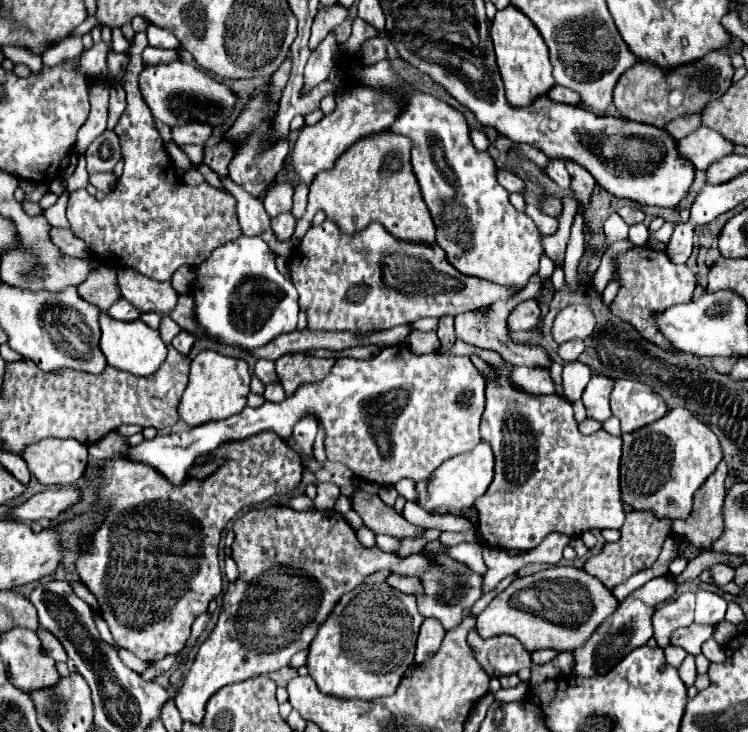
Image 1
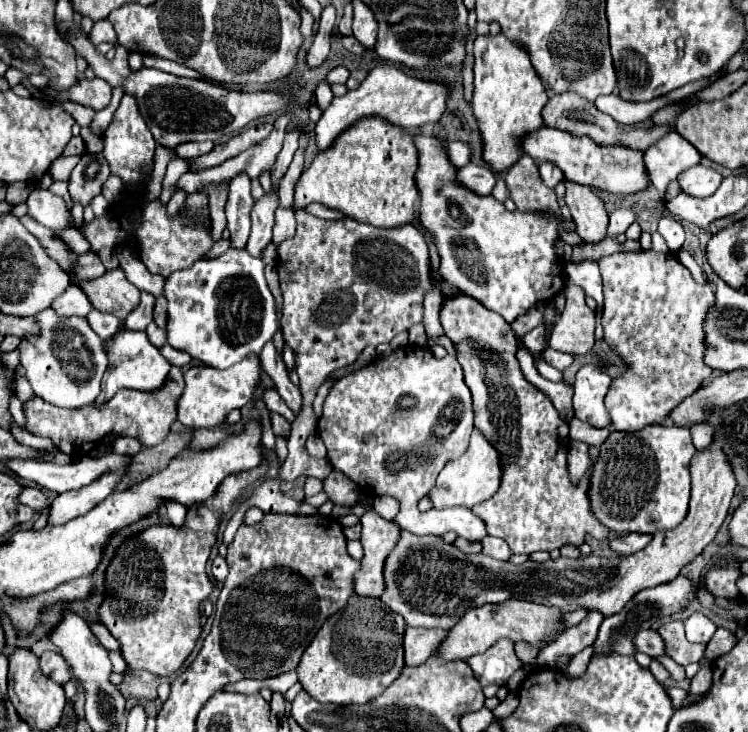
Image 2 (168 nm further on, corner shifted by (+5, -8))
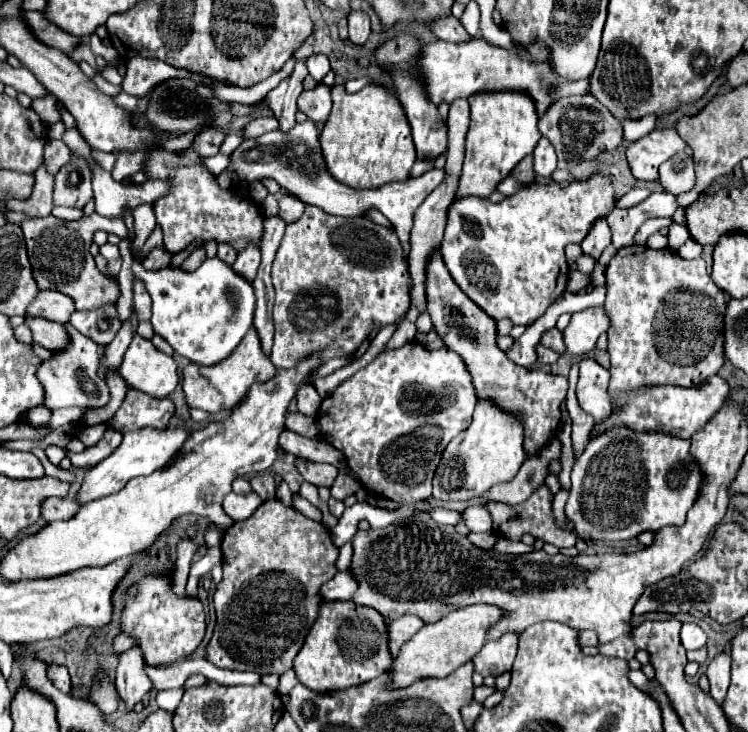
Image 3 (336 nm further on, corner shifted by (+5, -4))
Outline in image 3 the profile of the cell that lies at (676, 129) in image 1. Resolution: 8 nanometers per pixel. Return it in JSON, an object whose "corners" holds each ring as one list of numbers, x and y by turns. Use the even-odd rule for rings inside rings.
{"corners":[[591,95,563,97,555,101,555,105,551,105,551,109,539,119,539,131,555,147,561,169,569,169,579,161,591,161,599,153,613,151,623,141,621,121,603,109,603,105]]}

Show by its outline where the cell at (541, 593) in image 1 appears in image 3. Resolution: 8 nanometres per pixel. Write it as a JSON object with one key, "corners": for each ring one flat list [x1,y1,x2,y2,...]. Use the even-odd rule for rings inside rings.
{"corners":[[471,605,457,609,449,615,445,615,441,621,425,625,403,649,399,649,399,655,393,657,391,665,391,683,389,689,403,689,413,685,415,681,429,679,429,677,447,677,463,663,471,661,473,655,483,647,487,629,501,619,501,611,491,605]]}

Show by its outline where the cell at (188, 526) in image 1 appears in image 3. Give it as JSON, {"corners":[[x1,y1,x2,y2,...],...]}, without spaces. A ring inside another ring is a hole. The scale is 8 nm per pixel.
{"corners":[[147,577,137,589,127,593,127,607,123,613,121,629,125,635,137,639,147,665,169,665,189,657,205,635,205,613,199,599,177,597,171,591,171,577]]}

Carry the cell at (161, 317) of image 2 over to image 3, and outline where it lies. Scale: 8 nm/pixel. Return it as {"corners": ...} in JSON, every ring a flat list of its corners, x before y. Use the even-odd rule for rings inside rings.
{"corners":[[139,279,133,283,133,311,139,321,149,321,151,317,151,297]]}

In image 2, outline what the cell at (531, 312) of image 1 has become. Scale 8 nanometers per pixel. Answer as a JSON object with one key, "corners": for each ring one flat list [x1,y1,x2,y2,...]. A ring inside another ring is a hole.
{"corners":[[537,325,523,337,523,345,533,353,541,353,545,349,545,325]]}

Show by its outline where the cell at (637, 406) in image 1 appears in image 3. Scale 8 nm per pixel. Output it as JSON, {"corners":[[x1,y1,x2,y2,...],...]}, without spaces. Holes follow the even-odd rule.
{"corners":[[645,245,623,247,611,259,607,271,607,299,605,309,611,319,607,331,611,355,609,391,637,389,641,385,679,385,697,387,709,377,717,375,723,361,723,313,727,311,725,293,713,283,705,261,683,259,669,249,649,249]]}

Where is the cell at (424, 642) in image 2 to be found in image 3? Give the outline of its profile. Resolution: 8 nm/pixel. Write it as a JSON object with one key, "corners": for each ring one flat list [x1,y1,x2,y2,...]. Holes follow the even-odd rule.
{"corners":[[409,613,403,615,403,617,399,617,399,619,393,619,393,621,387,623,389,649,391,649,393,657,395,657,395,653,399,653,399,647,401,647,403,643,407,643,407,641,409,641,423,625,425,625,425,623,423,623,419,617,409,615]]}

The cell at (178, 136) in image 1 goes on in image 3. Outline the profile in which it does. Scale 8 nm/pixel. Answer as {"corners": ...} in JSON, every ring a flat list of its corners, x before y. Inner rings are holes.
{"corners":[[207,127,207,129,203,129,197,137,195,137,195,141,193,141,193,149,195,151,199,151,203,157,211,157,211,155,217,155,219,153,219,149,221,149,221,143,225,141,225,137,227,137,227,133,223,131,223,129,219,129,219,127]]}

